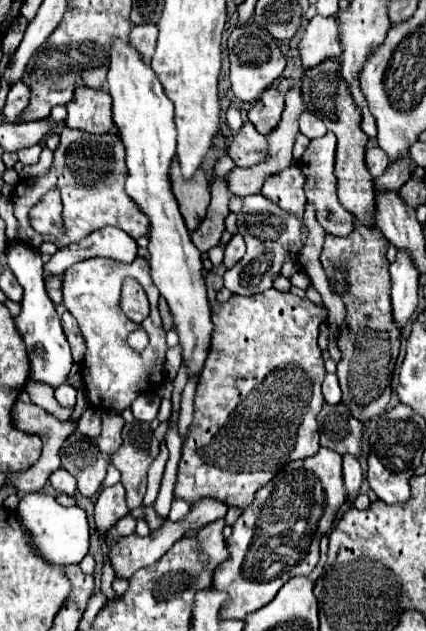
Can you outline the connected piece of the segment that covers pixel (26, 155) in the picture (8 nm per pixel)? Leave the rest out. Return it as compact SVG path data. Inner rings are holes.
M35 144L35 146L31 146L31 148L19 150L19 152L17 152L17 154L19 154L19 162L23 162L23 164L37 164L41 150L43 150L41 144Z

